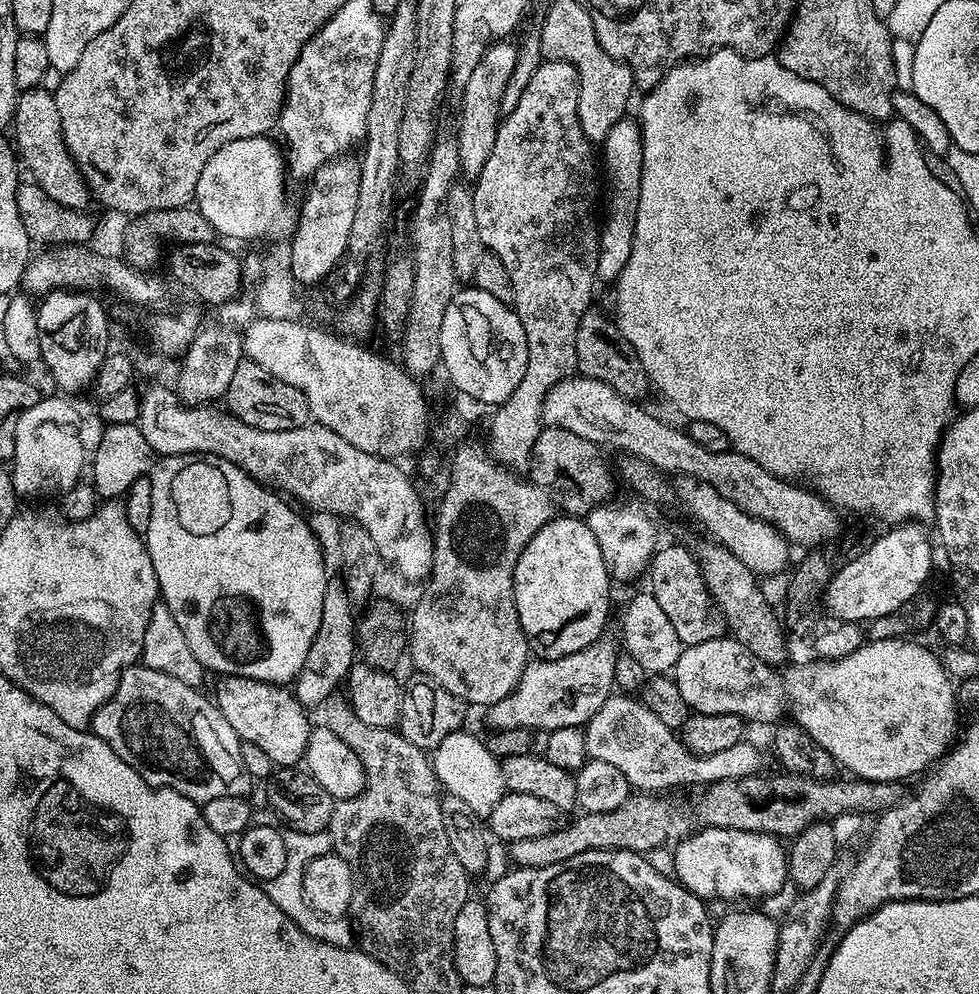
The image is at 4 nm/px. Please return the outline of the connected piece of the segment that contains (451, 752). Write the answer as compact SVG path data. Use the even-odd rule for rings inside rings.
M461 730L442 738L440 745L431 753L432 768L443 791L454 798L462 798L477 818L487 818L494 806L502 802L505 794L500 760L488 748L483 739Z

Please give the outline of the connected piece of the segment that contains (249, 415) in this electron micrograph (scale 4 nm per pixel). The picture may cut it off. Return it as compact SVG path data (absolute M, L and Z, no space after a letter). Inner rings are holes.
M247 358L240 360L238 370L234 370L234 379L231 380L226 393L227 400L227 411L239 418L246 426L254 426L258 430L270 430L271 432L294 430L305 427L310 420L310 405L302 390L290 386L290 382L282 382L282 378L274 378L274 374L270 374L270 370L262 370L262 366L258 366L258 362Z

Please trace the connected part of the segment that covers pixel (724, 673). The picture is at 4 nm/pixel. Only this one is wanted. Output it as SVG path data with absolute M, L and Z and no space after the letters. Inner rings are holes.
M721 638L710 642L702 642L701 644L689 644L685 647L684 653L678 658L674 669L674 679L678 686L678 694L682 694L682 698L693 713L714 714L715 716L718 714L734 714L735 716L740 716L745 722L757 720L760 724L773 723L772 725L787 718L802 730L806 730L810 734L810 738L814 738L814 742L818 746L822 746L822 750L827 752L839 767L841 764L848 771L845 773L862 780L873 780L874 782L904 782L907 781L907 776L918 775L917 777L919 777L929 765L938 760L952 746L954 739L957 737L956 692L952 689L953 677L946 671L944 661L937 653L935 656L930 649L923 648L920 644L915 644L914 641L910 640L911 638L867 641L860 648L854 650L853 653L847 654L846 657L842 657L840 660L812 658L809 664L792 664L789 668L782 669L781 672L768 660L755 656L752 649L742 646L739 639L728 639Z

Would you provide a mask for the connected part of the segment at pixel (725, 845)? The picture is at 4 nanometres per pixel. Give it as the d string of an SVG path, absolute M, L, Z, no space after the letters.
M702 828L675 845L676 853L674 851L671 853L670 864L674 869L675 879L698 897L717 896L720 900L740 900L743 896L767 898L777 895L783 889L780 887L788 880L788 853L785 845L780 844L783 844L781 837L771 836L765 832L733 828Z

